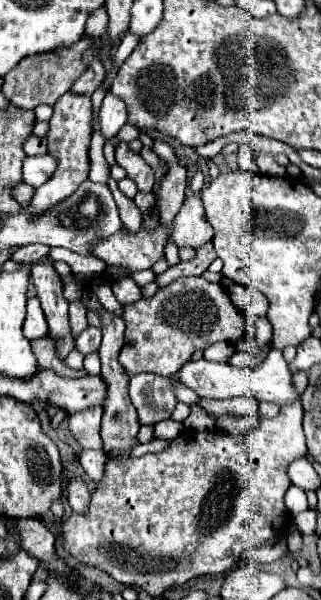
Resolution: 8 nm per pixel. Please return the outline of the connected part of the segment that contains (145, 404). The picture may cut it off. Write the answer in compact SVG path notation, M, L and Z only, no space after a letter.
M136 374L130 378L130 398L140 424L158 424L170 418L176 406L172 382L176 380L160 378L158 374Z

